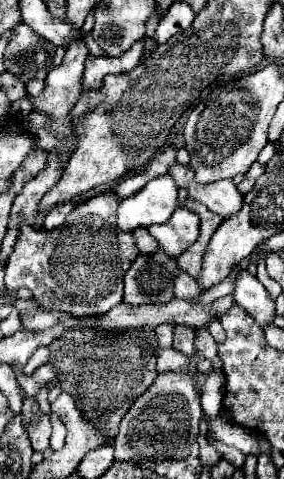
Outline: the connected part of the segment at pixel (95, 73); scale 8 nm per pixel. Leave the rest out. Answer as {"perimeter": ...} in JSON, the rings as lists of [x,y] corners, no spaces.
{"perimeter":[[[137,41],[133,45],[133,49],[129,49],[133,53],[125,51],[121,57],[93,57],[93,55],[89,55],[87,63],[85,63],[85,75],[81,77],[81,91],[101,89],[103,77],[109,73],[131,71],[133,67],[139,65],[139,59],[141,59],[144,49],[144,42]]]}

